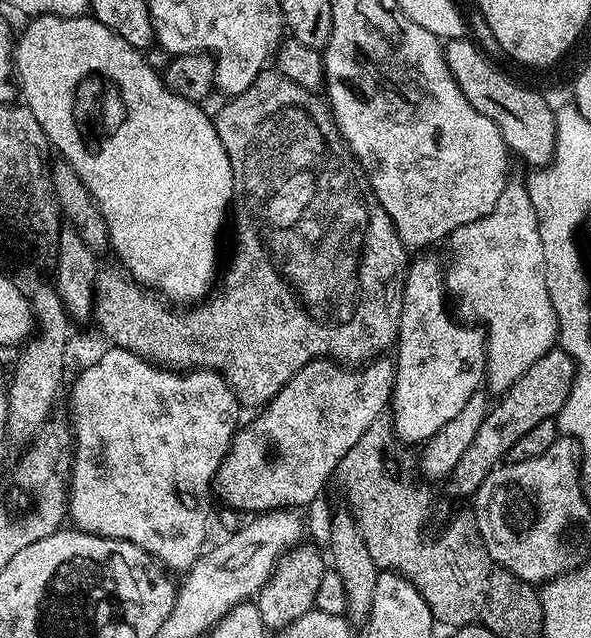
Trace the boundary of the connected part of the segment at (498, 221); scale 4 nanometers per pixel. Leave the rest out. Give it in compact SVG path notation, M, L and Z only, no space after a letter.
M515 181L508 182L506 188L501 193L501 197L497 201L497 205L489 212L484 219L473 221L464 227L457 227L450 232L449 239L451 239L451 264L445 267L445 287L448 292L451 291L460 299L461 302L467 306L467 311L471 315L476 315L485 328L485 348L486 348L486 362L485 362L485 383L486 386L491 386L496 393L506 393L510 387L514 385L523 374L529 370L533 364L538 361L543 355L549 353L552 348L556 346L559 338L559 322L557 321L557 313L553 309L553 301L549 301L549 289L545 285L545 265L547 258L545 257L545 249L541 241L541 233L539 232L539 222L535 216L535 211L531 207L529 201L529 193L526 186L522 182L515 183Z

